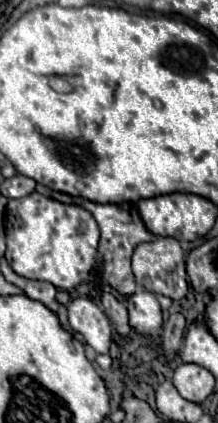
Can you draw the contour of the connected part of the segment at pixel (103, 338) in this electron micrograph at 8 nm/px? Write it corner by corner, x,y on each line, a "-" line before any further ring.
75,297
69,305
69,323
79,331
97,353
109,353
113,327
107,315
87,297

